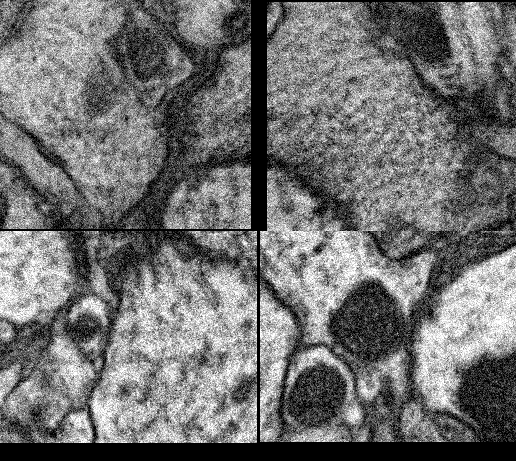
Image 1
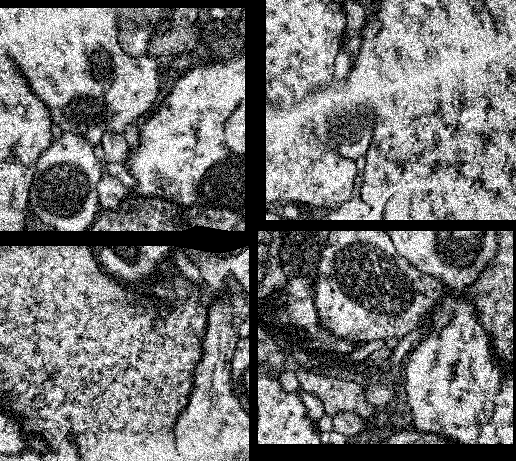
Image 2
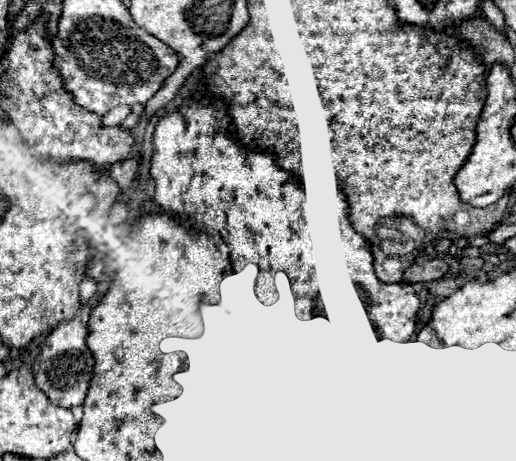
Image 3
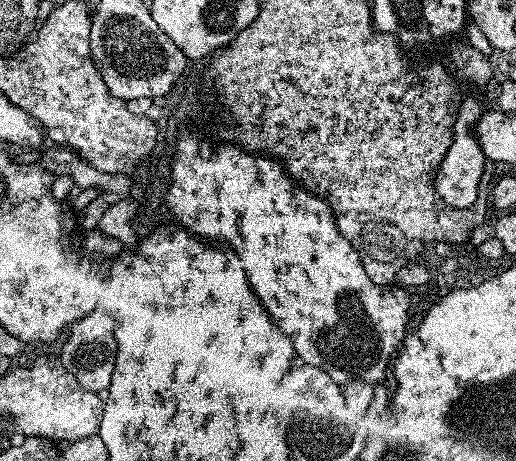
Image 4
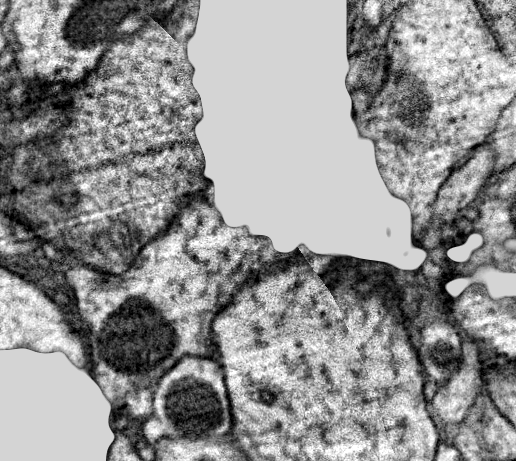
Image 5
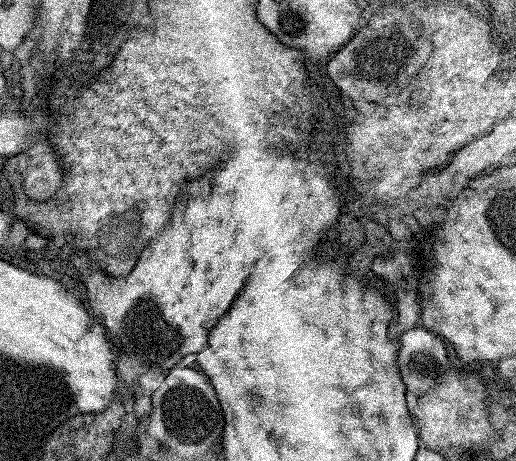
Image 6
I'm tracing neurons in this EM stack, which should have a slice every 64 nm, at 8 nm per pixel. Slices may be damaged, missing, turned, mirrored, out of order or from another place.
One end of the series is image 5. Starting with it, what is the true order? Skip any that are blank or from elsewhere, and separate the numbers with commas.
5, 1, 6, 4, 3, 2

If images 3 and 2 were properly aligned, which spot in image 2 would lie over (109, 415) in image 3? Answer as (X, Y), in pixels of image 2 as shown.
(391, 163)

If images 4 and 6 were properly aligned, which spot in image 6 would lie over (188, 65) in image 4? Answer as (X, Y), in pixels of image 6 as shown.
(323, 69)

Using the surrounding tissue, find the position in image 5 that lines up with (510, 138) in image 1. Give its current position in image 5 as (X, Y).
(13, 124)

